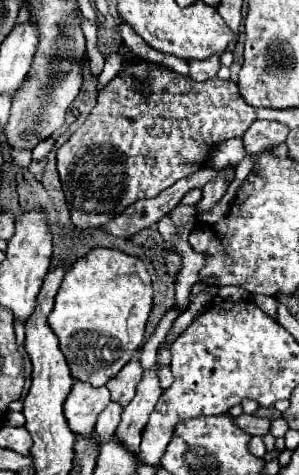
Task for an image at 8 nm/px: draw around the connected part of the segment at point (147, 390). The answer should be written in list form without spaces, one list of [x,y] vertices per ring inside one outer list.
[[[163,348],[157,354],[157,366],[151,372],[143,374],[143,380],[137,386],[135,398],[123,410],[123,418],[121,418],[121,424],[117,426],[115,438],[133,454],[139,452],[141,432],[149,420],[149,414],[153,412],[153,408],[161,396],[161,388],[159,388],[159,380],[157,380],[157,368],[161,364],[169,364],[169,362],[171,362],[171,352],[169,352],[169,348]]]

